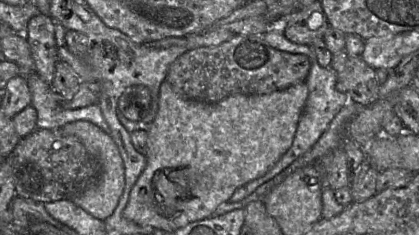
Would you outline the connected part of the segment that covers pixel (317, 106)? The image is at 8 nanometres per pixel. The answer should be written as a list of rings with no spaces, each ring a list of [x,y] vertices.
[[[274,31],[274,38],[280,40],[285,46],[284,51],[291,52],[293,54],[303,54],[309,57],[311,67],[308,76],[308,99],[306,105],[301,114],[297,130],[294,136],[294,140],[290,149],[274,164],[269,171],[263,176],[247,183],[246,185],[238,188],[230,197],[229,202],[240,202],[247,196],[252,194],[260,185],[272,179],[275,175],[292,166],[296,160],[309,151],[324,132],[329,128],[330,123],[335,116],[341,111],[341,109],[349,103],[349,98],[346,93],[341,93],[336,89],[337,72],[329,67],[322,67],[319,65],[314,51],[308,45],[301,45],[293,43],[288,40],[284,34],[280,31]]]

